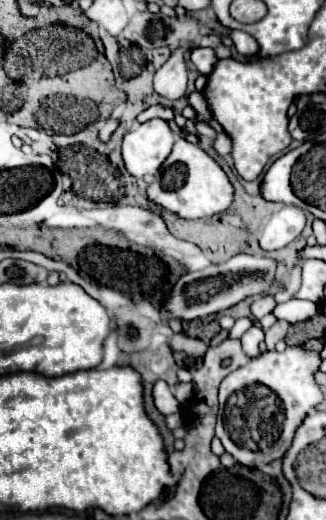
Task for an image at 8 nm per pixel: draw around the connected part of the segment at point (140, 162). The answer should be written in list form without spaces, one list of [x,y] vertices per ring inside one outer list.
[[[150,119],[124,135],[122,157],[134,177],[154,175],[174,145],[174,133],[162,119]]]

